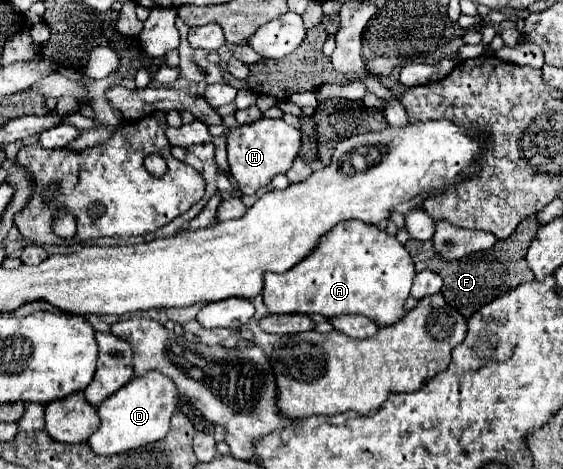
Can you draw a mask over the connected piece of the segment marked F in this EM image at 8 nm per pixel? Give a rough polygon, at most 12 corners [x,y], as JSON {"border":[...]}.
{"border":[[539,230],[467,260],[441,260],[433,240],[407,240],[417,272],[443,276],[445,300],[469,318],[483,304],[533,282],[525,254]]}

